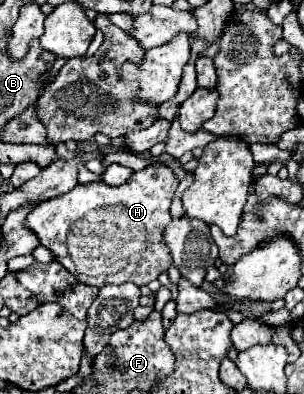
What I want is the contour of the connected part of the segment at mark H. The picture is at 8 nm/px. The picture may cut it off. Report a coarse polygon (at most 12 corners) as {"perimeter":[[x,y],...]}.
{"perimeter":[[150,165],[40,203],[28,227],[78,281],[172,265],[178,177]]}

